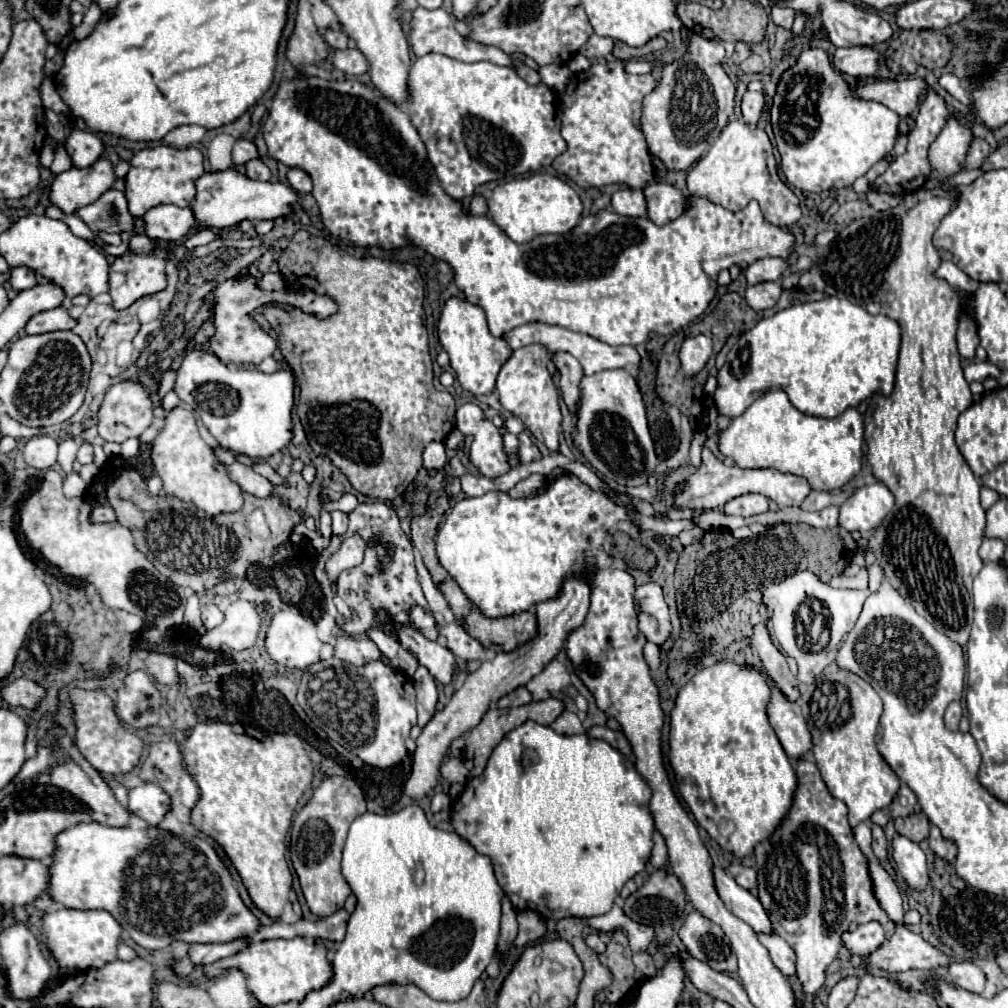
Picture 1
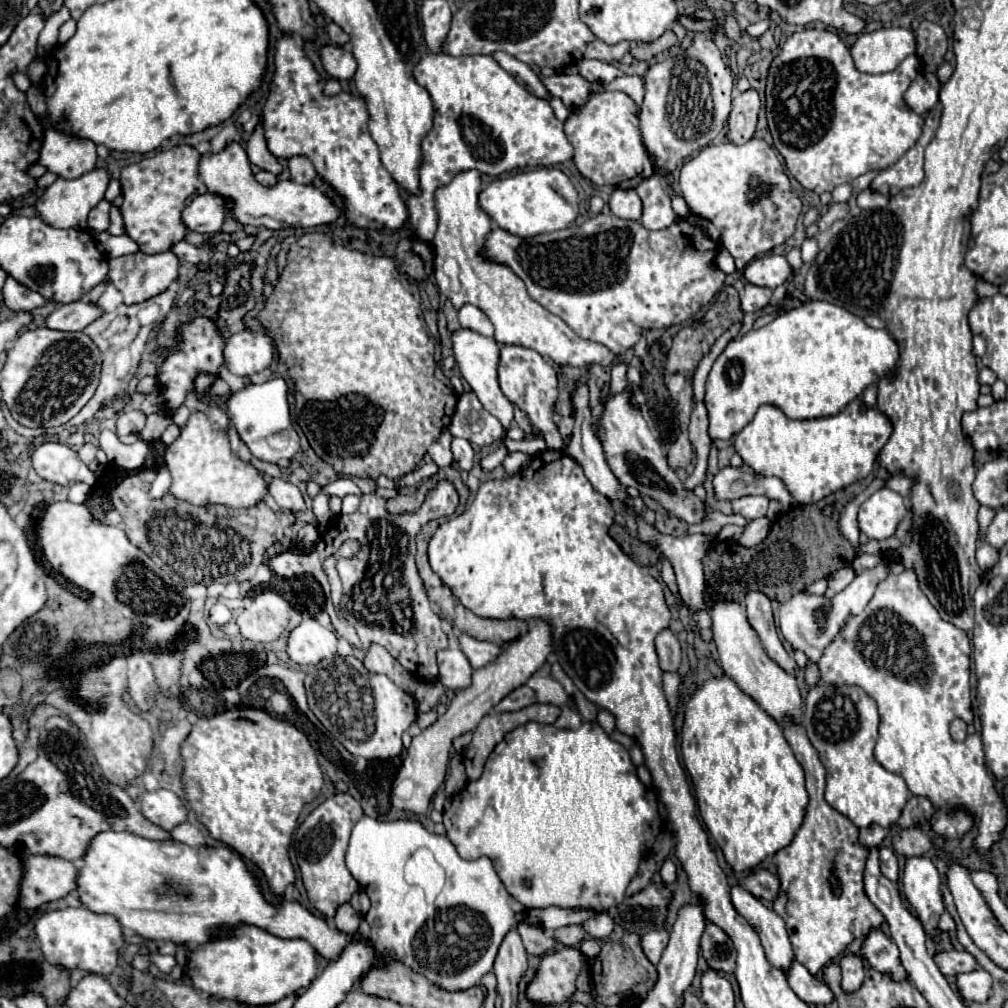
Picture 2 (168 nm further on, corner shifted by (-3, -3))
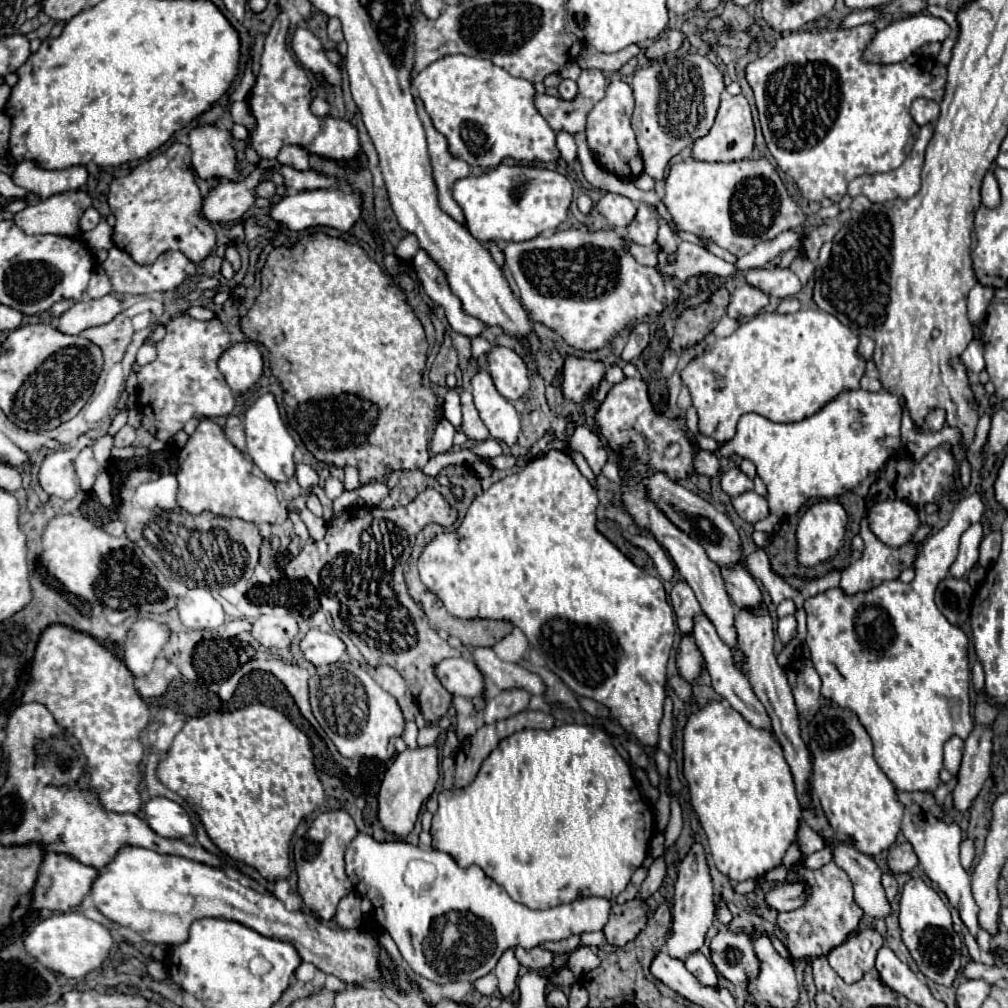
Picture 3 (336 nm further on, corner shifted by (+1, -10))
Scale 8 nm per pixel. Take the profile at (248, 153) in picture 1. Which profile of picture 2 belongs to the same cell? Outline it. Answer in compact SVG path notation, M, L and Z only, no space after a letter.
M259 121L253 135L247 141L247 157L253 165L257 165L263 171L269 171L273 175L281 175L283 173L283 165L277 161L277 157L273 157L267 149L265 137L263 137L263 123Z

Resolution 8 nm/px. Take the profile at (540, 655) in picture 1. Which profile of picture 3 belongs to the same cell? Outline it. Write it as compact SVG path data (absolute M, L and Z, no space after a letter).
M431 744L427 748L415 748L415 750L407 748L401 754L397 754L393 764L385 772L379 790L379 822L383 824L383 828L397 836L407 836L417 822L423 802L427 802L427 798L433 794L437 780L439 780L437 744Z

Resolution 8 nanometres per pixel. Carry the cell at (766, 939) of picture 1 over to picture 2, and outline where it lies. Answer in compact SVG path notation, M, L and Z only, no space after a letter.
M793 961L791 971L789 971L789 987L797 993L799 999L805 1003L815 1003L815 1005L829 1005L833 1001L833 991L825 985L819 983L801 963Z

